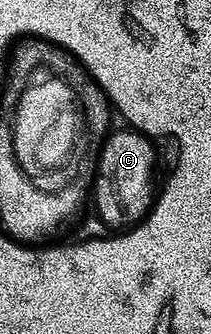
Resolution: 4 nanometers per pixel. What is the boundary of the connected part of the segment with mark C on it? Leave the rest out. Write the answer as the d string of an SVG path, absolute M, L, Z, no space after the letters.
M128 127L115 132L109 132L98 155L96 172L96 189L98 187L98 215L106 223L131 222L130 215L138 211L138 207L148 209L153 206L156 198L156 183L154 187L154 147L153 143L143 133Z

